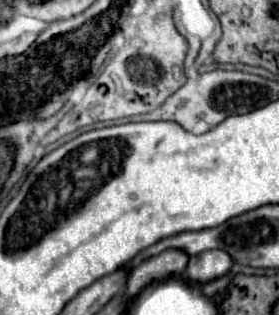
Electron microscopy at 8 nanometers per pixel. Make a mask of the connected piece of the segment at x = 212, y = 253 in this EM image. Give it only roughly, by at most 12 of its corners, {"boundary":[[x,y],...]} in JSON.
{"boundary":[[224,250],[190,258],[186,276],[210,282],[230,272],[234,260]]}

